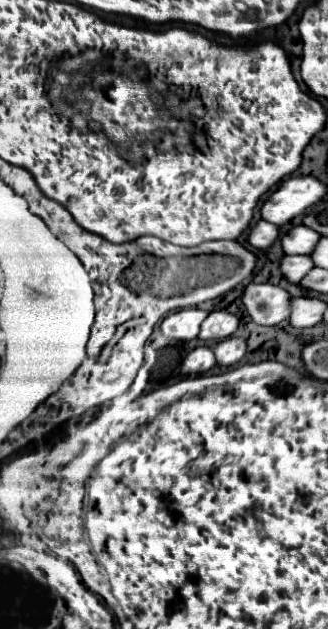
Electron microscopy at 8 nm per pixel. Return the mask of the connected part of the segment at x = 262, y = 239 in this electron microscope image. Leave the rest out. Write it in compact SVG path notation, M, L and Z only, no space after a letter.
M259 219L257 225L253 225L253 229L249 229L247 243L253 245L253 249L269 249L275 243L279 243L281 235L283 235L283 229L279 225Z

